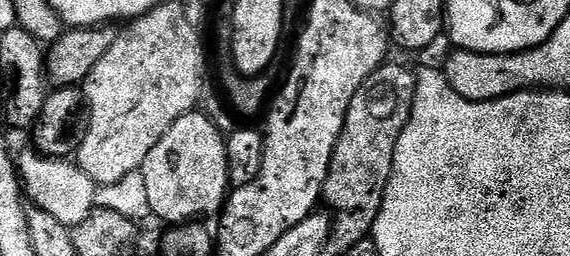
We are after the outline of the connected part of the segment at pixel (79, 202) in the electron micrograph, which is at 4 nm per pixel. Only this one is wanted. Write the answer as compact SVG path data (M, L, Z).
M29 150L19 157L17 172L28 201L51 214L62 225L72 228L82 224L96 207L96 184L72 161Z

